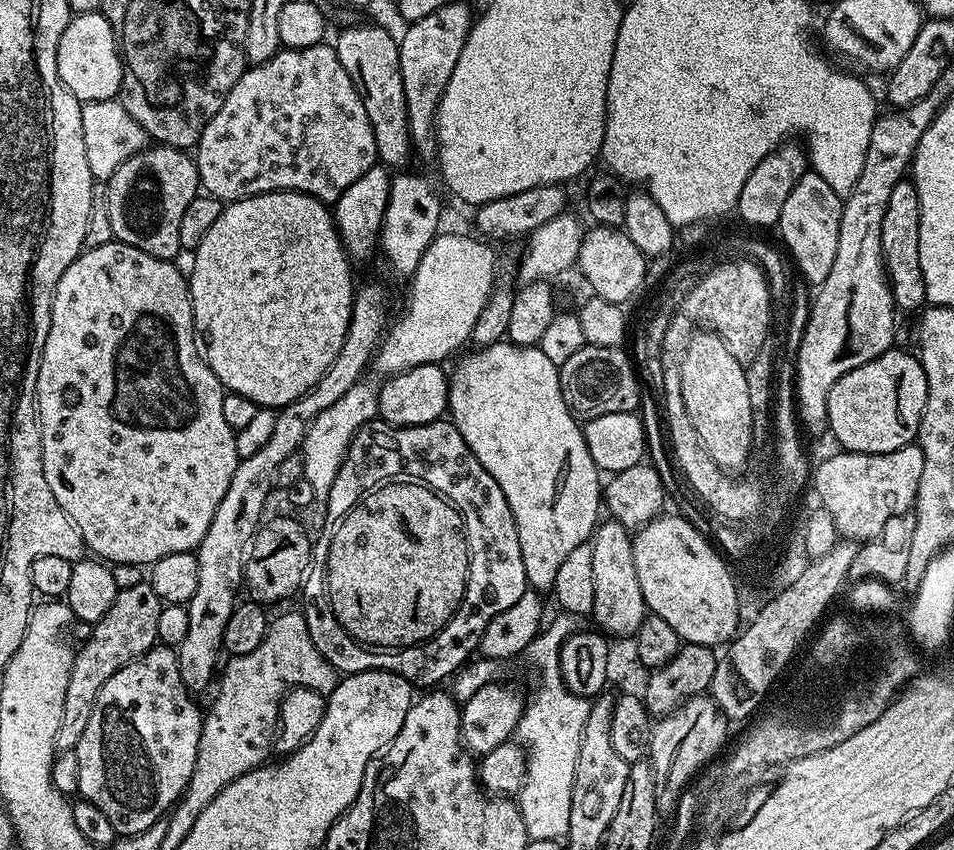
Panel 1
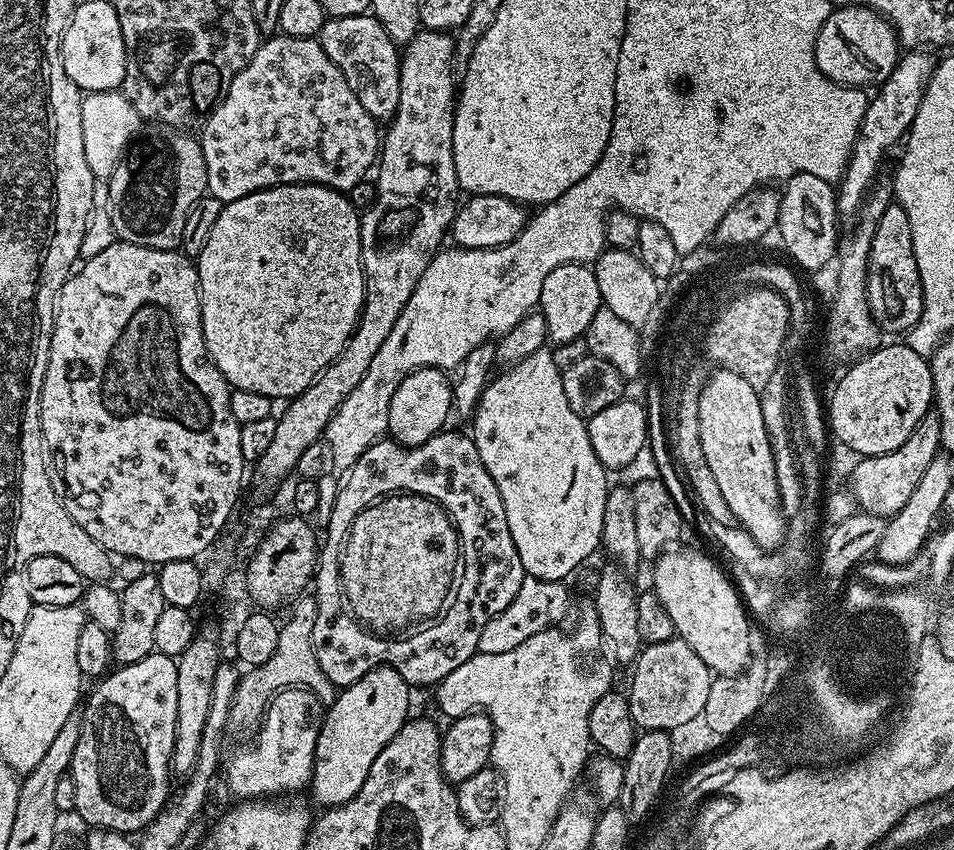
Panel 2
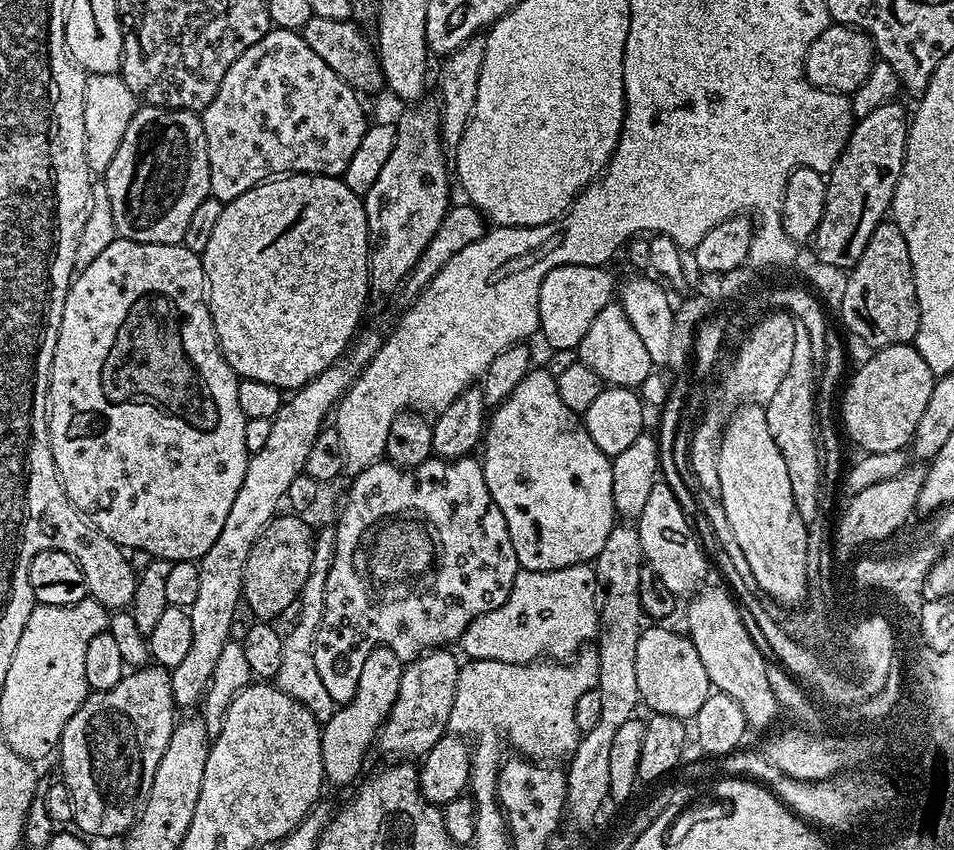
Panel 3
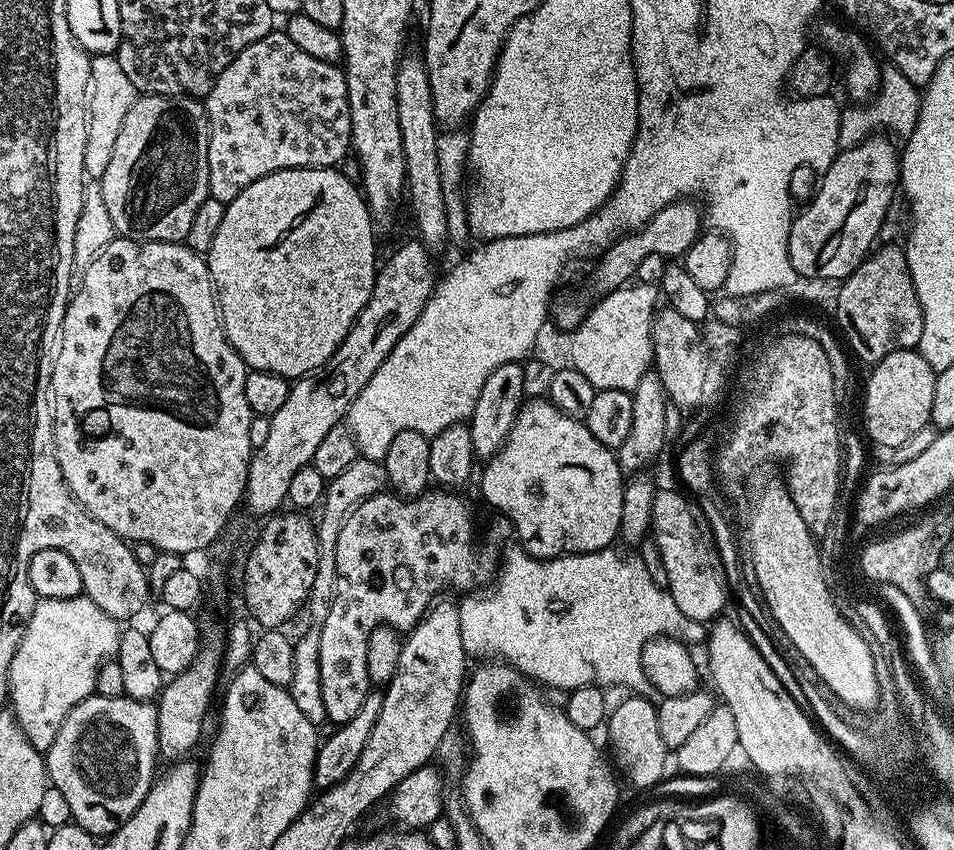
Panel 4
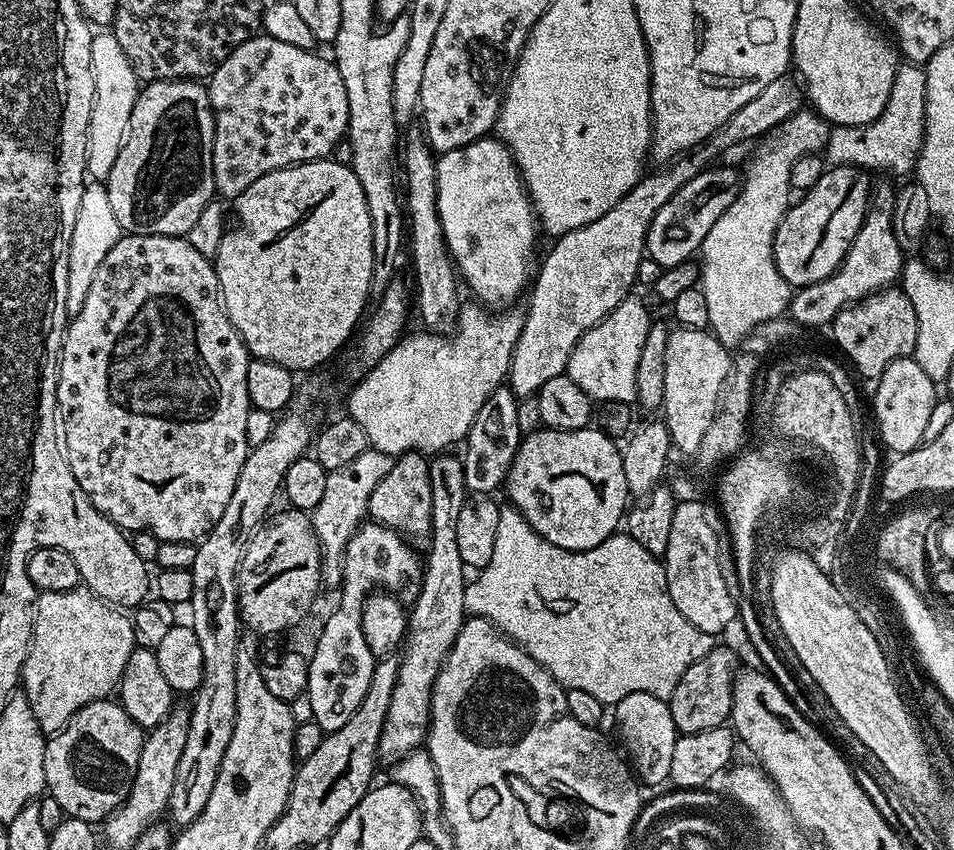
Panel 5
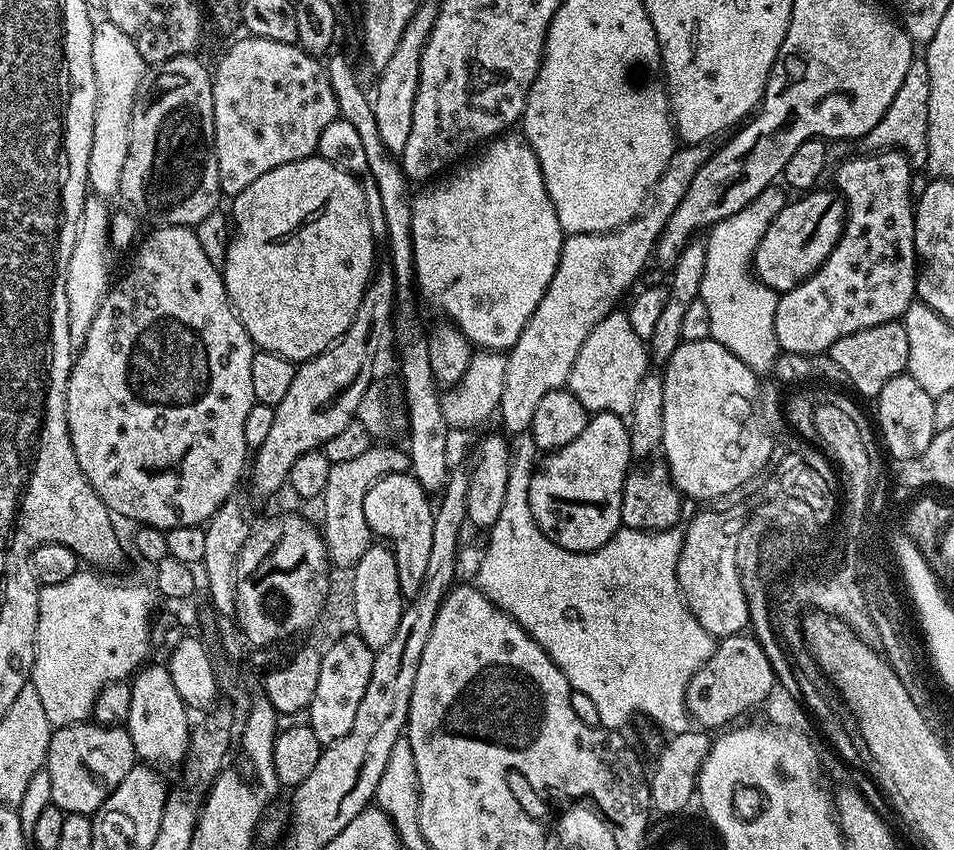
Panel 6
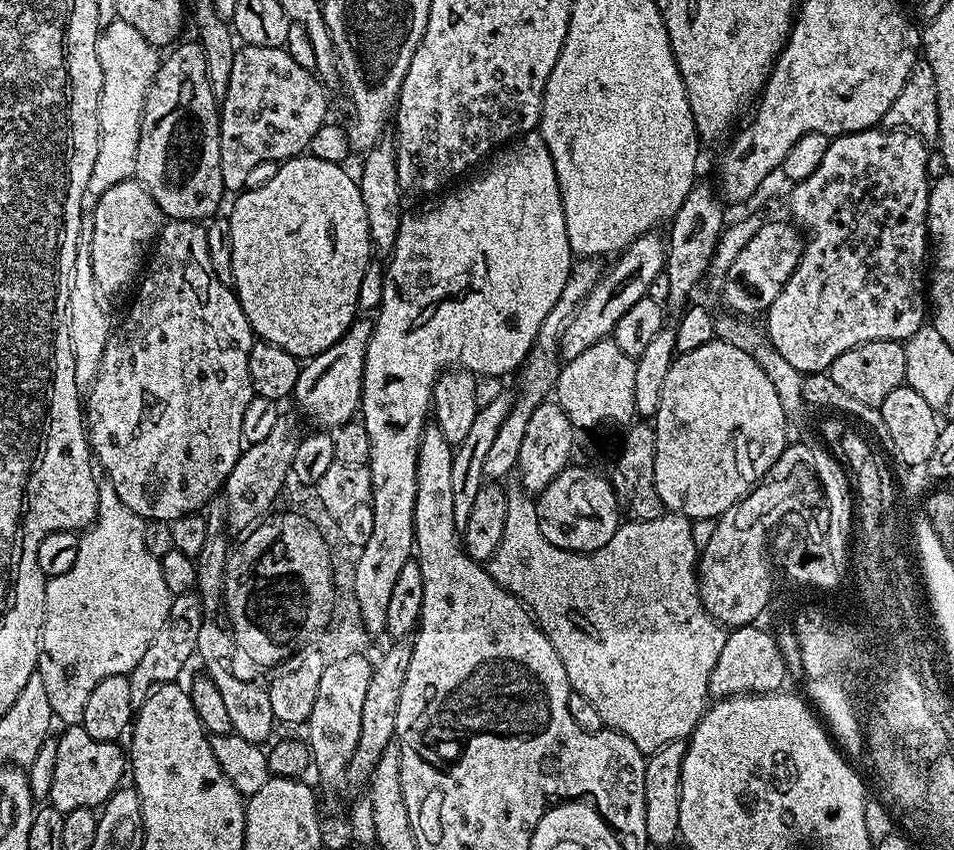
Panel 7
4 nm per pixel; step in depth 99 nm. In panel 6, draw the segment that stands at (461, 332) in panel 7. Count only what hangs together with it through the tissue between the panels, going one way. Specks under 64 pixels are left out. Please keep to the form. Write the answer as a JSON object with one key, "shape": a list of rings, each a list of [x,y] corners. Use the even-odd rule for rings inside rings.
{"shape":[[[509,130],[487,141],[483,145],[482,151],[484,153],[481,156],[473,155],[471,159],[464,162],[469,162],[469,164],[461,163],[459,166],[445,171],[439,179],[421,187],[424,189],[412,196],[412,245],[414,246],[414,266],[416,267],[416,290],[423,303],[425,300],[430,307],[437,308],[444,315],[441,317],[457,324],[477,349],[503,353],[516,345],[518,334],[522,334],[526,322],[530,322],[530,314],[534,314],[538,302],[542,302],[542,294],[546,294],[546,286],[550,282],[550,278],[554,278],[554,270],[558,268],[558,258],[564,245],[566,233],[558,222],[558,214],[554,210],[554,202],[550,202],[550,194],[546,194],[546,182],[542,178],[538,158],[531,146],[528,145],[528,139],[524,135],[519,131]],[[380,542],[369,546],[362,558],[358,558],[351,578],[354,586],[354,615],[357,619],[355,635],[360,636],[368,648],[382,648],[393,637],[394,630],[398,629],[406,605],[398,590],[398,566],[394,562],[391,547]]]}

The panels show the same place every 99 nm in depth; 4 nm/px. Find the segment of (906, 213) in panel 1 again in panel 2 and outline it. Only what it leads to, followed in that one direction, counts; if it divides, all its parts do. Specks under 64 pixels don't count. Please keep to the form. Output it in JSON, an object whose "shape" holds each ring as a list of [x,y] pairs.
{"shape":[[[893,202],[886,206],[878,226],[874,230],[874,242],[870,246],[868,277],[866,278],[868,305],[881,333],[907,334],[922,318],[924,295],[922,278],[918,274],[918,262],[914,258],[914,238],[910,238],[910,218],[902,206]]]}

